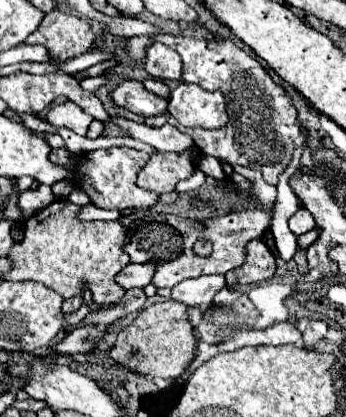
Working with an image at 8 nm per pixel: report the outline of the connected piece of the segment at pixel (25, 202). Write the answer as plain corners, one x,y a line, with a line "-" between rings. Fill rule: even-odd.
40,185
40,189
36,189
36,191
20,193
20,209
24,211
24,217
34,215
36,211
44,209
52,201
54,201
54,195
52,195
52,189
48,185

